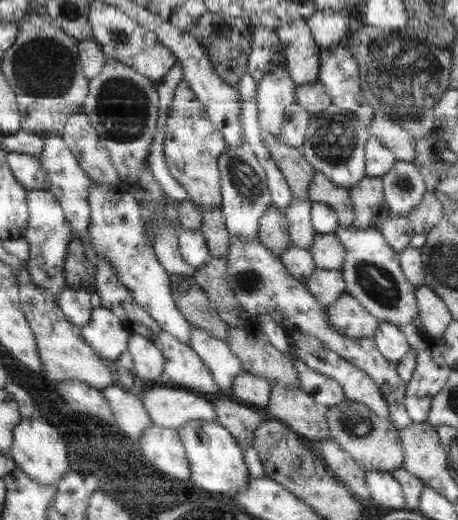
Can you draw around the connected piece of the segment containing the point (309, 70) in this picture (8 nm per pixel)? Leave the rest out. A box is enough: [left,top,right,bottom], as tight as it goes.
[276,20,320,85]

